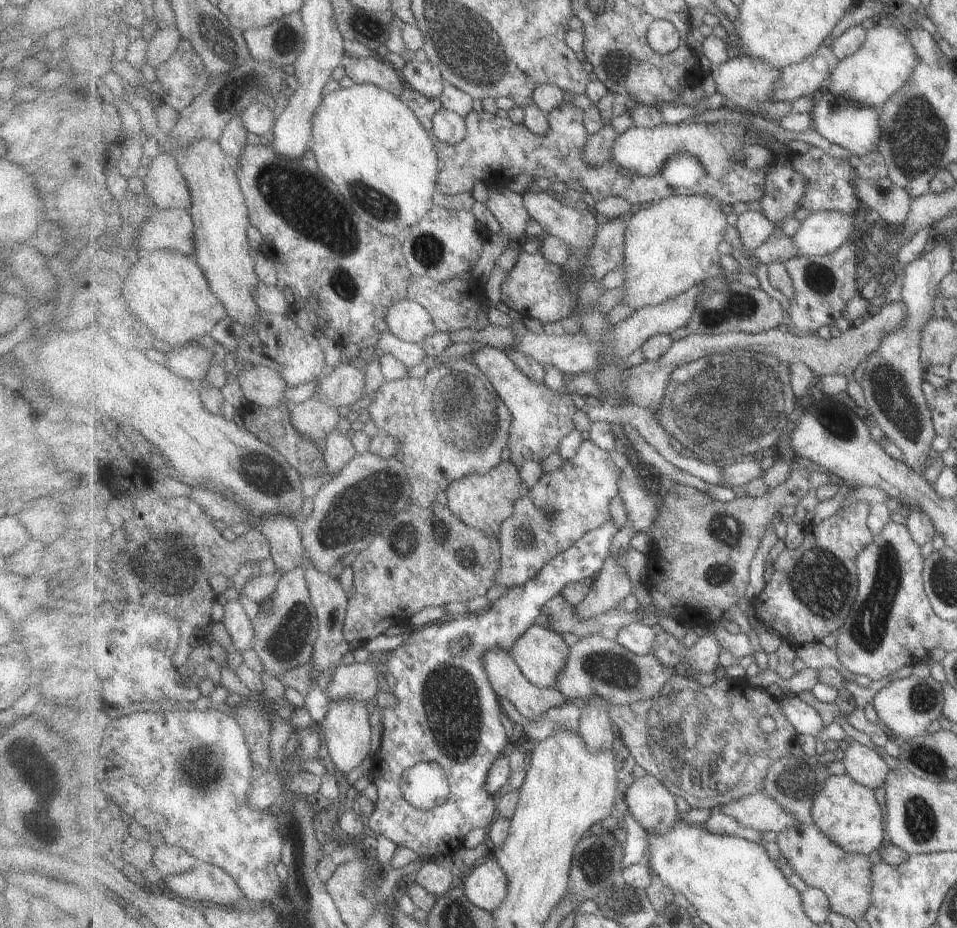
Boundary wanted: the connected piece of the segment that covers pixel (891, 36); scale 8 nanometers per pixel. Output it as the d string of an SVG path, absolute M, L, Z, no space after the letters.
M892 23L890 26L876 25L868 31L864 45L851 56L844 58L834 70L834 73L827 80L827 87L822 91L831 91L833 93L849 93L852 99L860 102L862 105L872 107L881 107L891 97L895 96L908 84L912 75L916 72L918 65L918 54L916 48L910 41L905 32L906 26Z

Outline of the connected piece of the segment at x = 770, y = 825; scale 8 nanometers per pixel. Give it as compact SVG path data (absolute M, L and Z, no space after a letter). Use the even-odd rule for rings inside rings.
M753 793L709 811L710 814L726 814L737 819L739 824L762 833L771 830L778 834L799 823L794 816L787 814L774 798L763 793Z

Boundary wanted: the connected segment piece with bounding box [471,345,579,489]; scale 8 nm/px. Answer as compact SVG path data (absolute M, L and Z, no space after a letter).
M485 345L472 353L471 362L485 373L509 410L513 411L513 424L507 445L511 452L510 460L520 470L524 489L532 489L544 476L541 459L557 453L559 442L575 430L573 416L579 409L575 406L571 393L557 394L543 383L535 382L504 350Z

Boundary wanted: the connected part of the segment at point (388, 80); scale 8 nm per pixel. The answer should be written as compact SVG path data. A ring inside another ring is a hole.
M347 54L342 58L343 68L355 83L369 83L380 86L400 97L406 84L402 75L393 65L389 66L386 60L375 60L374 57L362 58Z

